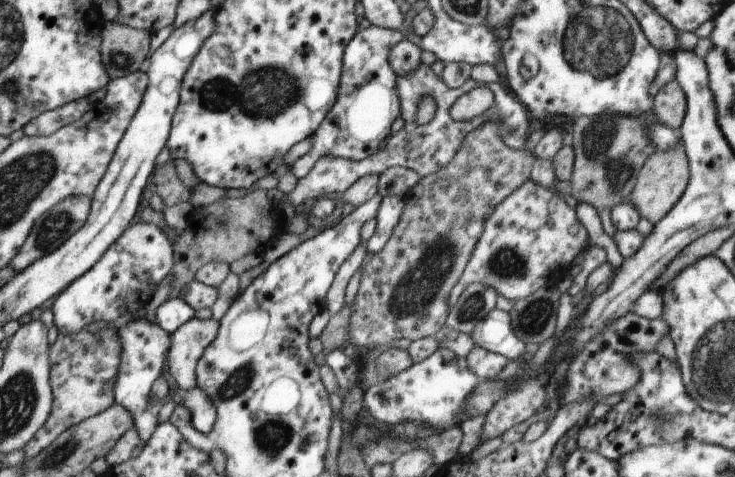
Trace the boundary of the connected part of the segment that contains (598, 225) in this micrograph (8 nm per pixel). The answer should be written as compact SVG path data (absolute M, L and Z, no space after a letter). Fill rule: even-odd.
M580 203L575 210L578 220L582 222L582 226L584 226L588 232L589 243L603 248L607 254L607 262L612 271L610 278L600 284L598 288L590 294L590 299L593 299L596 296L600 296L600 294L604 294L604 292L608 290L624 262L624 257L621 256L618 246L614 241L617 229L614 223L612 223L611 209L597 211L590 205Z

